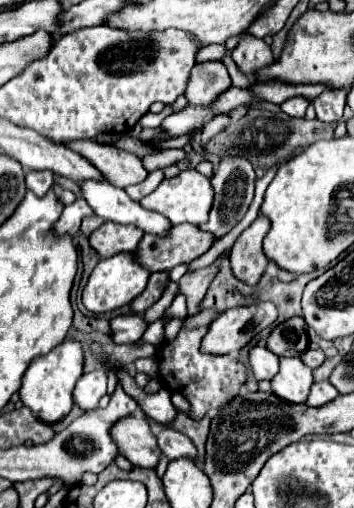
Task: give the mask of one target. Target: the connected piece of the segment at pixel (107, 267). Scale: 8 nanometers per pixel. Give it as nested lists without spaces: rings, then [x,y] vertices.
[[[117,254],[111,258],[101,260],[95,270],[91,272],[87,286],[83,290],[83,304],[87,310],[91,310],[93,314],[103,314],[103,312],[113,312],[121,306],[127,306],[133,298],[137,298],[149,280],[149,272],[145,272],[145,268],[141,268],[135,262],[133,254]]]

